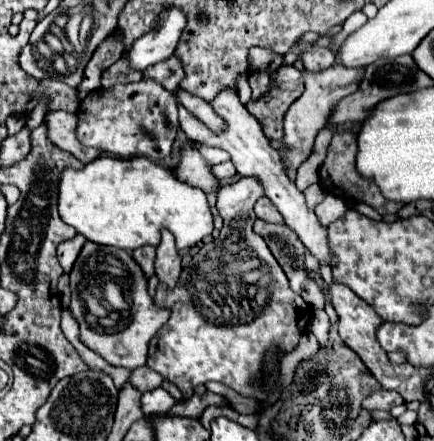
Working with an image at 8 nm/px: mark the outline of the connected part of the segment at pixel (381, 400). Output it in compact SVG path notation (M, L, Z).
M380 389L380 391L374 391L370 393L364 401L362 401L362 407L372 411L372 409L384 409L384 411L392 411L392 407L404 403L402 395L396 393L396 391L388 391L388 389Z

